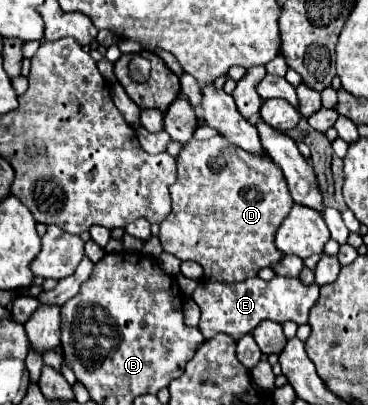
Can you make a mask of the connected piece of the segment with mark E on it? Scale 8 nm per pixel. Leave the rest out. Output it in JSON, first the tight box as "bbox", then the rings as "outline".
{"bbox":[191,276,319,340],"outline":[[[275,276],[269,282],[261,278],[249,278],[241,284],[209,284],[207,280],[201,280],[191,298],[201,308],[199,330],[207,340],[219,332],[225,332],[239,340],[243,334],[249,334],[261,320],[273,320],[279,324],[293,320],[297,324],[305,324],[311,306],[319,298],[319,286],[315,282],[305,286],[299,278],[283,276]]]}

